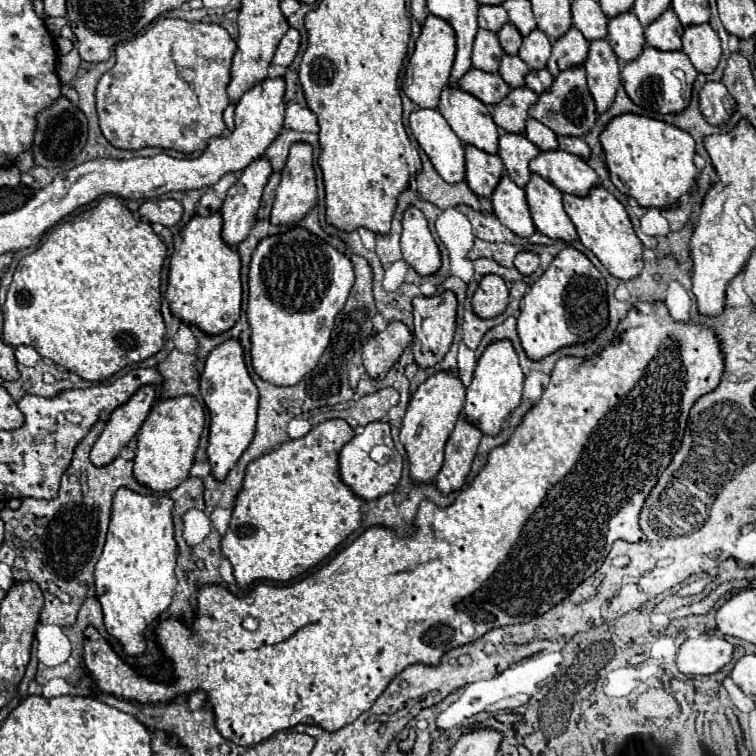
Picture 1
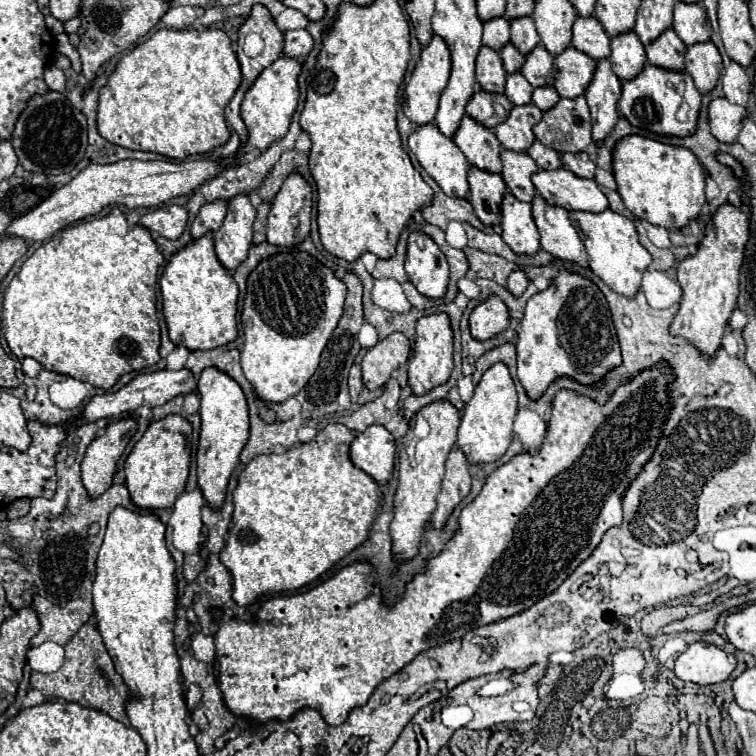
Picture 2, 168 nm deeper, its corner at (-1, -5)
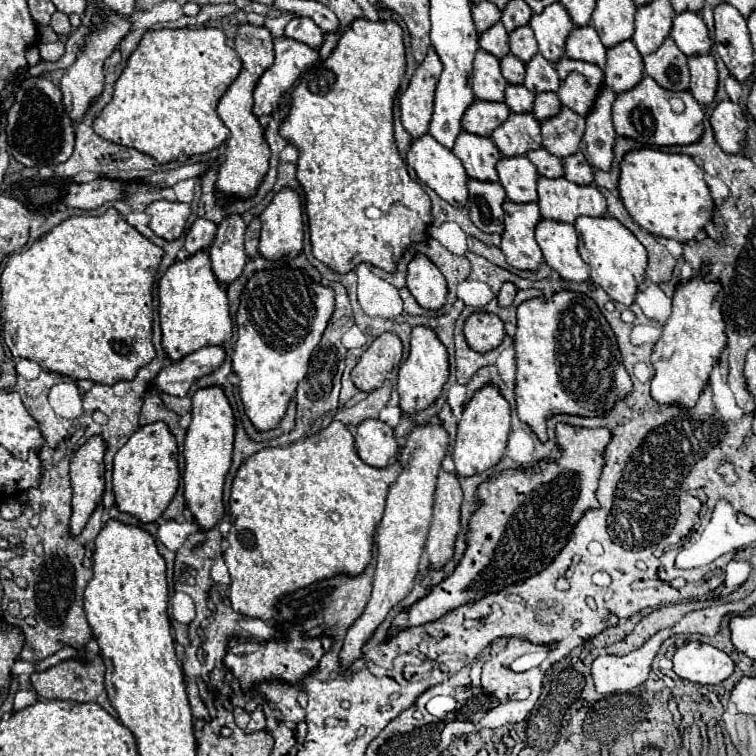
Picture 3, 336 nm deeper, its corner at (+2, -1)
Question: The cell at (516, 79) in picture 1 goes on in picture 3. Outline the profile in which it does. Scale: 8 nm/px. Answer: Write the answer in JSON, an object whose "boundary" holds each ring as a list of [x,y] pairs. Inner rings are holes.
{"boundary":[[[507,85],[505,89],[505,103],[513,113],[523,113],[525,109],[531,111],[533,99],[535,95],[529,89],[525,89],[525,85]]]}

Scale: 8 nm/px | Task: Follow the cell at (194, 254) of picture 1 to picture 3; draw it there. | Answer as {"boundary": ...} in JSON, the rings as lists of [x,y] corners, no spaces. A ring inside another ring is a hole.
{"boundary":[[[197,251],[183,261],[175,261],[159,279],[159,317],[163,331],[163,349],[177,361],[201,347],[223,345],[231,339],[233,321],[225,287],[211,271],[207,251]]]}

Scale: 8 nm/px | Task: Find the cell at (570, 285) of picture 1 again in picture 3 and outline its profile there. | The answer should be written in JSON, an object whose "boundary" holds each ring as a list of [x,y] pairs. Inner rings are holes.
{"boundary":[[[561,289],[553,295],[541,295],[523,301],[517,307],[517,333],[513,337],[515,357],[517,357],[517,375],[515,375],[515,395],[517,395],[517,413],[519,419],[545,441],[545,419],[553,413],[585,415],[595,417],[607,413],[617,397],[631,393],[631,379],[621,363],[621,353],[617,339],[607,319],[603,317],[597,303],[569,289]]]}

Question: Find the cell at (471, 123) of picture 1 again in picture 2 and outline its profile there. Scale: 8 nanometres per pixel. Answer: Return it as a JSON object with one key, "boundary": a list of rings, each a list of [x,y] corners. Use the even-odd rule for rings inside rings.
{"boundary":[[[466,115],[460,123],[460,129],[454,135],[454,143],[466,155],[468,163],[472,163],[474,167],[488,173],[500,173],[502,145],[490,129],[482,127],[480,123]]]}

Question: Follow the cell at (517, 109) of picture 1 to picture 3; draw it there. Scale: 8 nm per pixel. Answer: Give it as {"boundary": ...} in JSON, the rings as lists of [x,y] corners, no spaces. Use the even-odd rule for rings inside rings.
{"boundary":[[[511,113],[505,123],[501,123],[491,139],[499,147],[501,155],[515,157],[525,155],[529,149],[541,147],[541,135],[539,135],[539,121],[533,117],[533,113]]]}

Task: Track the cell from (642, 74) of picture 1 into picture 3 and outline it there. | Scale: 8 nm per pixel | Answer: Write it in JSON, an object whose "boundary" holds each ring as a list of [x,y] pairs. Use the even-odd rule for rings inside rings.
{"boundary":[[[645,75],[633,89],[617,95],[613,103],[613,125],[617,135],[631,137],[645,145],[689,145],[703,133],[703,109],[689,91],[667,91],[653,77]],[[673,95],[679,95],[685,101],[685,111],[681,115],[675,115],[669,105],[669,97]]]}

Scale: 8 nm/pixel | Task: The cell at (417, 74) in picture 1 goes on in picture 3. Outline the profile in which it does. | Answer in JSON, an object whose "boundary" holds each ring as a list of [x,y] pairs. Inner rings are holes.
{"boundary":[[[429,47],[425,61],[417,65],[407,91],[399,97],[401,123],[413,139],[425,135],[429,129],[429,121],[433,115],[433,95],[441,71],[441,59],[435,49]]]}

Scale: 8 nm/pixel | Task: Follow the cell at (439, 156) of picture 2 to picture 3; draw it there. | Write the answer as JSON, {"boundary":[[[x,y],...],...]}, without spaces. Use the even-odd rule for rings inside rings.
{"boundary":[[[425,133],[417,139],[413,139],[413,143],[407,151],[407,165],[411,165],[417,173],[417,177],[423,183],[427,183],[441,199],[445,199],[447,203],[451,203],[455,207],[465,207],[465,203],[467,203],[467,173],[463,169],[463,163],[451,149],[443,147],[435,137]]]}

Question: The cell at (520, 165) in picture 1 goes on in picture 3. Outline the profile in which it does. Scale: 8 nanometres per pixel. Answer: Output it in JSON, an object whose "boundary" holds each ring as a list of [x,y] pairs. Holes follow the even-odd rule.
{"boundary":[[[503,157],[497,163],[499,183],[507,191],[507,199],[515,203],[529,203],[537,199],[537,167],[525,157]]]}

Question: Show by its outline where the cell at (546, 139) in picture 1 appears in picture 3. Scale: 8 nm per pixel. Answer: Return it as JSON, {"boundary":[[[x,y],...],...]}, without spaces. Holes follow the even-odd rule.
{"boundary":[[[541,147],[541,149],[529,151],[527,157],[533,161],[539,175],[543,175],[543,177],[561,177],[563,175],[563,161],[555,155],[551,155],[547,149]]]}

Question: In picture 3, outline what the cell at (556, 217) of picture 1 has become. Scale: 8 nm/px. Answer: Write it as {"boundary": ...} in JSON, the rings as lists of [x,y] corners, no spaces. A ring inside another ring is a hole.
{"boundary":[[[541,219],[535,227],[535,239],[543,251],[547,265],[555,269],[563,279],[585,281],[589,277],[589,265],[577,251],[579,235],[573,225]]]}

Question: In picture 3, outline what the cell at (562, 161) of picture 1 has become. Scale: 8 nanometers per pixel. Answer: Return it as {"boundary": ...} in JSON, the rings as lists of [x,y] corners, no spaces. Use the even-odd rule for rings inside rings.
{"boundary":[[[539,177],[537,189],[537,205],[543,219],[575,223],[575,219],[581,215],[603,217],[607,213],[605,197],[595,185],[577,185],[565,177]]]}

